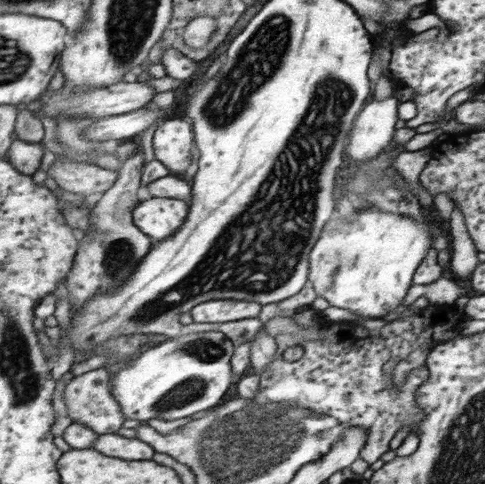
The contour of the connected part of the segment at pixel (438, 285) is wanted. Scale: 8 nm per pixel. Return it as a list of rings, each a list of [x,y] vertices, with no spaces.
[[[444,277],[426,285],[414,285],[408,289],[406,293],[406,305],[410,306],[417,298],[421,296],[429,300],[430,305],[452,305],[456,299],[461,296],[469,296],[468,289],[460,288],[453,279],[445,279]]]

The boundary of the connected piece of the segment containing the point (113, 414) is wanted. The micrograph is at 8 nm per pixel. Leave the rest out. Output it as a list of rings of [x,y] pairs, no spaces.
[[[103,366],[75,377],[67,385],[65,402],[73,423],[82,422],[82,424],[94,428],[98,434],[102,435],[114,434],[118,430],[122,430],[122,426],[126,422],[125,411],[121,402],[118,402],[118,399],[114,396],[112,382],[110,369]]]

